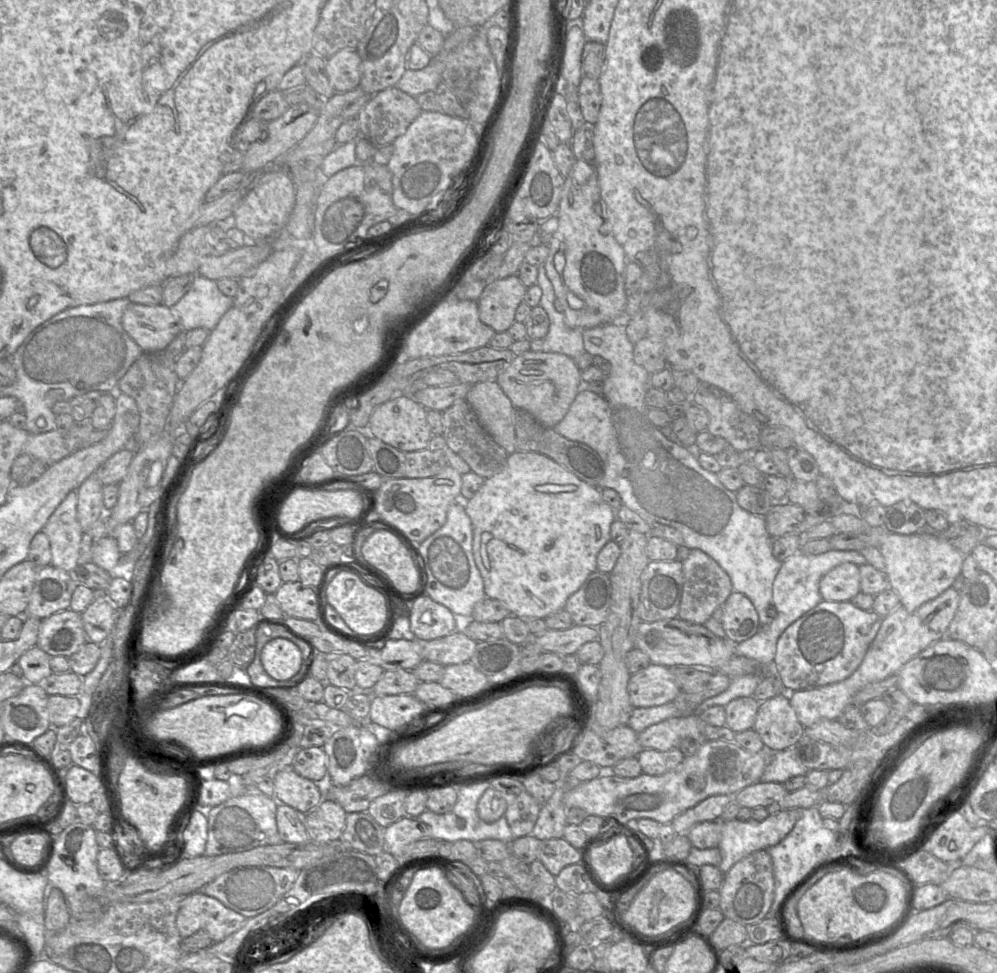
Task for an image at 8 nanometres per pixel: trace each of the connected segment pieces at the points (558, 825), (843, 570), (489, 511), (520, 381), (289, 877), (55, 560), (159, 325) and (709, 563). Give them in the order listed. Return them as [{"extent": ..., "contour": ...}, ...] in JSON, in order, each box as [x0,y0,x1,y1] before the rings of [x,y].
[{"extent":[532,783,567,840],"contour":[[[561,783],[555,794],[541,807],[532,835],[538,840],[563,838],[567,826],[567,809],[561,801]]]},{"extent":[819,562,861,601],"contour":[[[852,562],[837,565],[821,578],[819,590],[824,601],[851,601],[861,592],[859,566]]]},{"extent":[464,451,616,619],"contour":[[[515,451],[510,454],[502,469],[495,475],[485,479],[474,496],[464,501],[464,508],[472,523],[473,556],[483,578],[486,597],[501,601],[512,615],[521,619],[545,619],[549,615],[563,610],[568,598],[582,586],[591,573],[597,571],[597,555],[604,545],[611,540],[611,525],[616,519],[616,510],[603,500],[600,488],[583,482],[551,458],[541,453],[530,451]]]},{"extent":[496,350,583,428],"contour":[[[529,350],[515,356],[513,361],[498,374],[496,382],[515,409],[529,413],[544,427],[553,428],[565,417],[581,391],[583,382],[581,373],[573,358],[569,356]]]},{"extent":[202,866,300,918],"contour":[[[246,866],[231,869],[206,884],[202,892],[246,918],[257,916],[274,906],[297,880],[300,870],[273,866]]]},{"extent":[41,492,83,572],"contour":[[[69,492],[41,530],[50,541],[51,564],[67,572],[72,572],[78,565],[83,536],[77,518],[77,503],[77,492]]]},{"extent":[122,303,183,353],"contour":[[[131,303],[123,313],[122,325],[144,353],[165,351],[183,329],[171,308]]]},{"extent":[678,549,732,625],"contour":[[[699,549],[690,551],[688,557],[682,562],[682,571],[683,591],[678,618],[703,625],[732,593],[731,579],[713,558]]]}]

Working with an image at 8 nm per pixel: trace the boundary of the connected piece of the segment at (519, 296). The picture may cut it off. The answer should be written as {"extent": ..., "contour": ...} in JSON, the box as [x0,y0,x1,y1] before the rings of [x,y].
{"extent":[477,274,526,333],"contour":[[[516,274],[488,282],[477,302],[481,322],[496,333],[507,332],[526,291]]]}

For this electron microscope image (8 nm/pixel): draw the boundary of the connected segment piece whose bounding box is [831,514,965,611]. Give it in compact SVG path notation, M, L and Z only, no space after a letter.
M848 514L834 516L831 523L836 533L855 533L873 537L873 546L870 547L877 547L883 555L889 586L897 593L900 605L908 611L913 611L938 597L952 586L955 578L961 573L965 556L950 541L941 539L932 532L895 534L884 527L871 527L861 517Z

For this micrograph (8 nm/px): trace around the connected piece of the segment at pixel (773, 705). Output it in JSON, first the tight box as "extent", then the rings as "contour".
{"extent":[753,693,804,752],"contour":[[[789,693],[760,702],[753,729],[770,752],[792,748],[804,735],[804,727],[790,704]]]}

